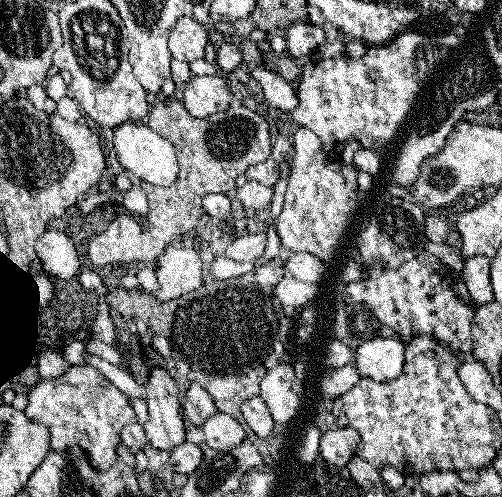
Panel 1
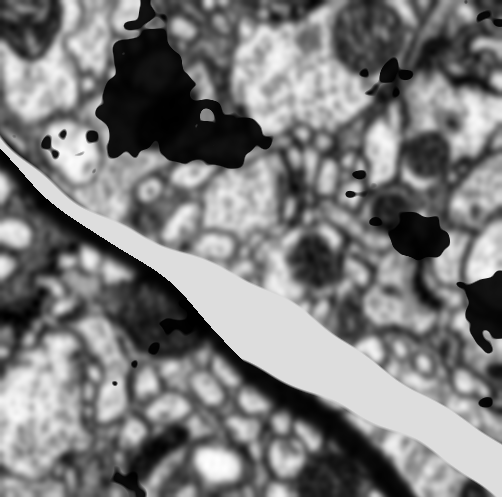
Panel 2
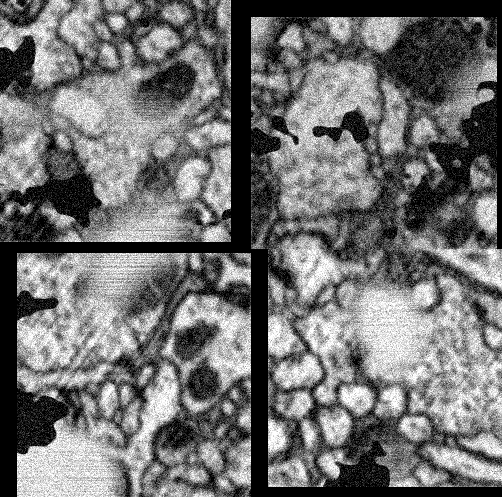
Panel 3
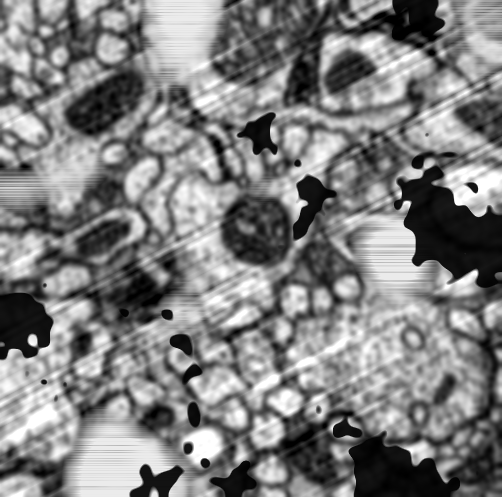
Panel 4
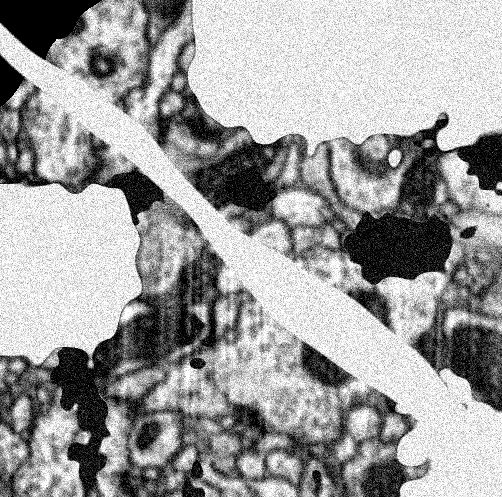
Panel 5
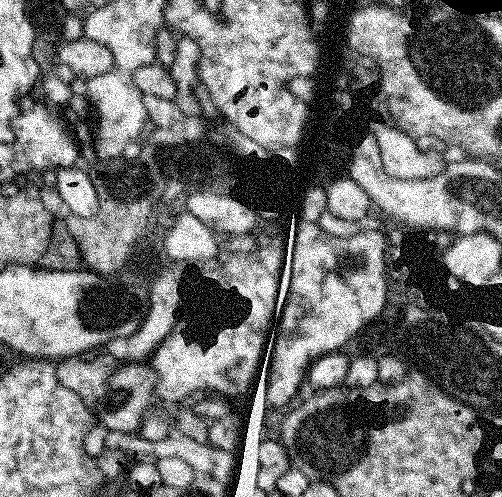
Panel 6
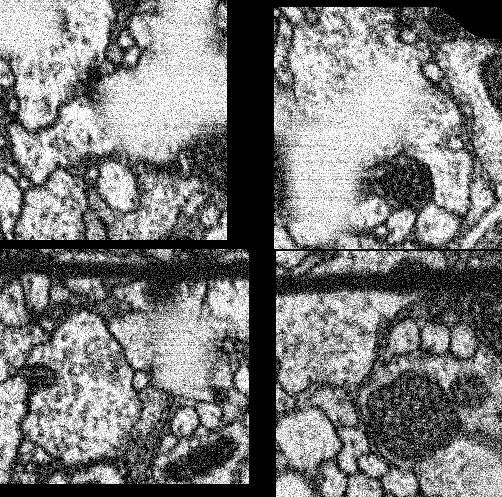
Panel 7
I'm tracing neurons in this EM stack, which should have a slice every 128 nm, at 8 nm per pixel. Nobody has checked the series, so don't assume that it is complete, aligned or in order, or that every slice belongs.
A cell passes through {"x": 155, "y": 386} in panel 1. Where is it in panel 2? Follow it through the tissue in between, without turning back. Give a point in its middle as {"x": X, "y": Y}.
{"x": 112, "y": 401}

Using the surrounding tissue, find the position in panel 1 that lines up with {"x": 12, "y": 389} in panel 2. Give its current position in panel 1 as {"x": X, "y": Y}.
{"x": 64, "y": 394}

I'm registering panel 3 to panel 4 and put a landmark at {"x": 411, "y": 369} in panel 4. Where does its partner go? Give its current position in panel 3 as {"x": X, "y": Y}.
{"x": 490, "y": 375}

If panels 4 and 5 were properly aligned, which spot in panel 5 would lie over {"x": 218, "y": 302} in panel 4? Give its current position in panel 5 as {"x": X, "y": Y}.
{"x": 284, "y": 417}

